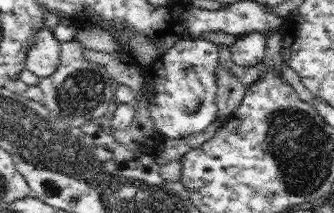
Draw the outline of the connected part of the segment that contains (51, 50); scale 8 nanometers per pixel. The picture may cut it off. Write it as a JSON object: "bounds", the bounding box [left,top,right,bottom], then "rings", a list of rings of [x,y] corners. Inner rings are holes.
{"bounds":[26,27,62,78],"rings":[[[47,27],[41,28],[34,37],[27,52],[26,69],[39,78],[49,77],[60,64],[60,49],[62,42],[57,40]]]}

